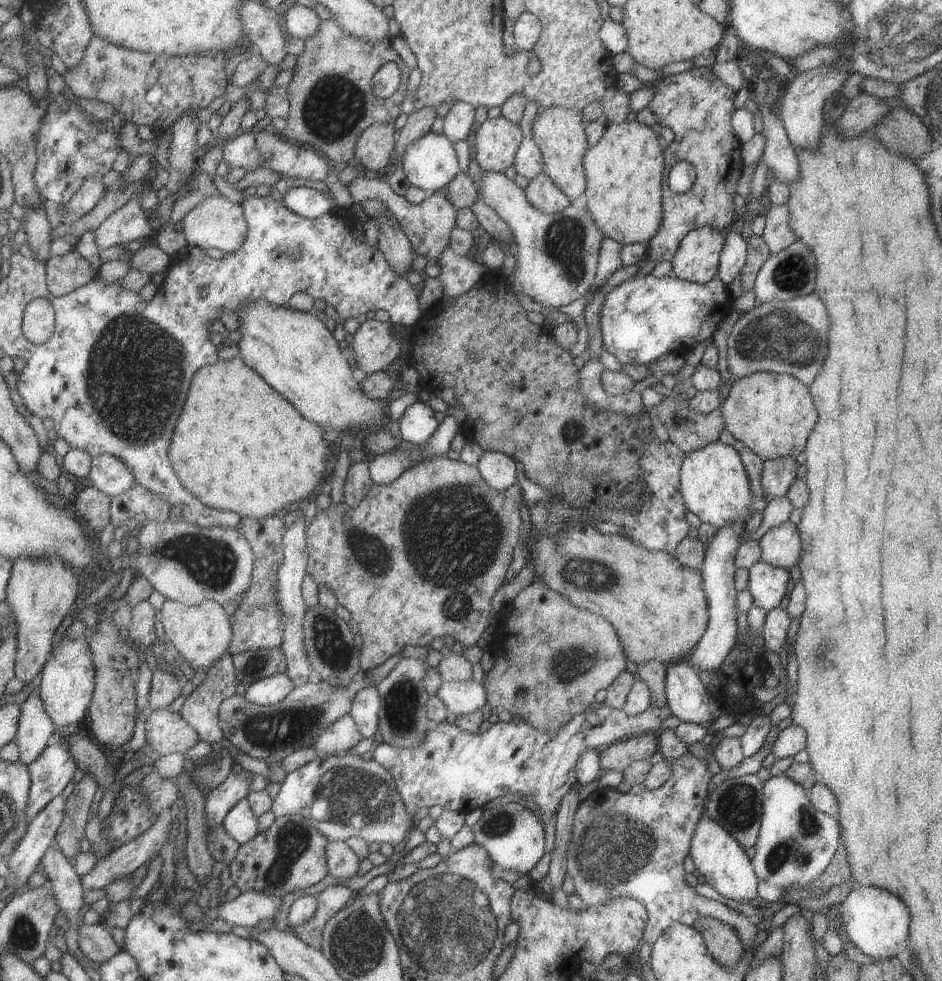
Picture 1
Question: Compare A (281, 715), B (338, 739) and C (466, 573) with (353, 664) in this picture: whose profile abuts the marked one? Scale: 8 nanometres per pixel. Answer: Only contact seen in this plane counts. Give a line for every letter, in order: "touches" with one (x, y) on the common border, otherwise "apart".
A: touches (343, 685)
B: apart
C: touches (359, 660)

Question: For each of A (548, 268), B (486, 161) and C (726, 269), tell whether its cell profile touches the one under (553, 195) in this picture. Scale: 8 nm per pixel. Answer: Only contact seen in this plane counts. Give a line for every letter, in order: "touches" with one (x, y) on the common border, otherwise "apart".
A: touches (539, 209)
B: apart
C: apart

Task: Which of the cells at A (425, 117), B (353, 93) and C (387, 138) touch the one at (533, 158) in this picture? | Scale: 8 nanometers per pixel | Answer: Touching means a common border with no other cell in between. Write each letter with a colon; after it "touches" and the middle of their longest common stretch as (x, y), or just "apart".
A: apart
B: apart
C: apart

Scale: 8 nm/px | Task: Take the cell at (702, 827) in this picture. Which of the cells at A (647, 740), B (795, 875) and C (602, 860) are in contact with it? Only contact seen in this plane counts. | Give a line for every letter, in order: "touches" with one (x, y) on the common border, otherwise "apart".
A: apart
B: touches (757, 879)
C: touches (693, 830)

